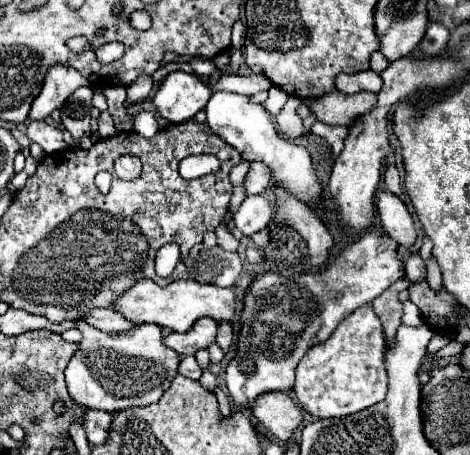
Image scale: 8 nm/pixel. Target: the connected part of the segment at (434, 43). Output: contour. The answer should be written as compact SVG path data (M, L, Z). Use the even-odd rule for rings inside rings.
M431 23L419 49L415 51L415 55L433 55L439 53L441 49L445 49L445 43L449 41L449 29L443 27L441 23Z

